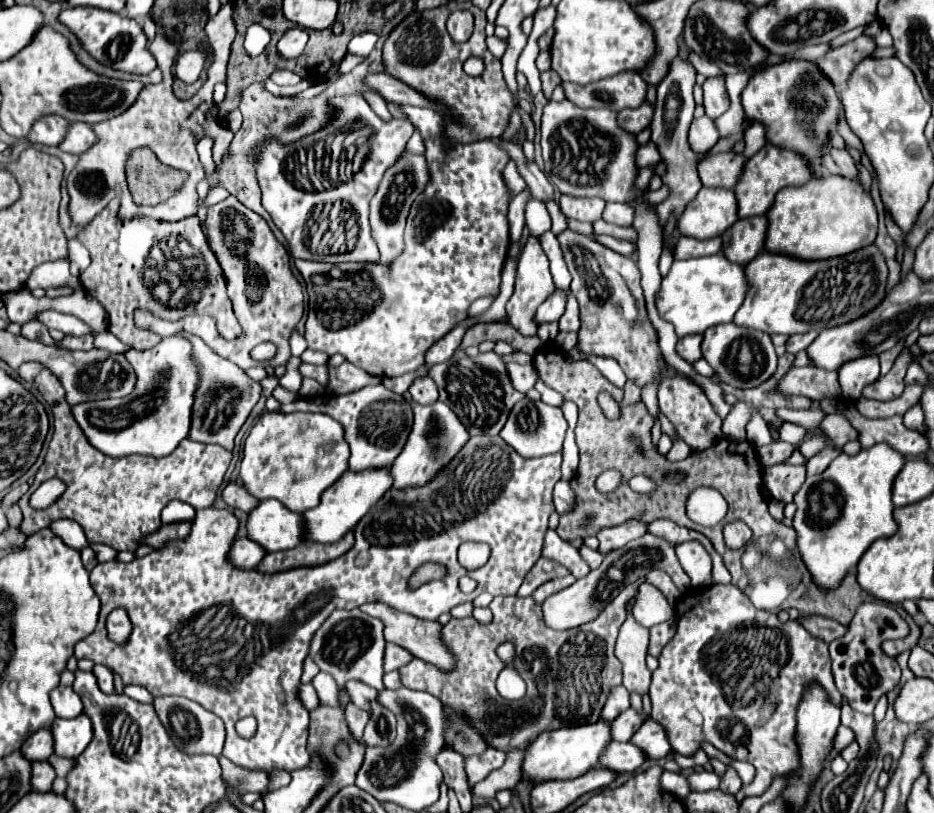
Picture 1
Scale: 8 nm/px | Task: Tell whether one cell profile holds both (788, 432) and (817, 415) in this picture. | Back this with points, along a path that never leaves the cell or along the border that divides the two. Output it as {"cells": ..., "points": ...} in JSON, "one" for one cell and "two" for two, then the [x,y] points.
{"cells":"two","points":[[780,423],[796,423],[808,430]]}

